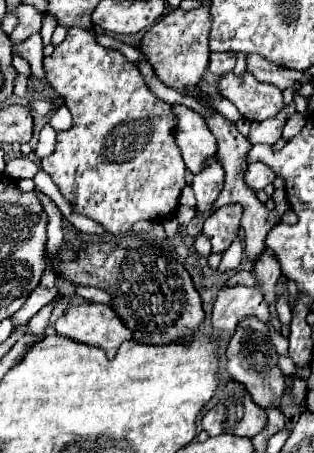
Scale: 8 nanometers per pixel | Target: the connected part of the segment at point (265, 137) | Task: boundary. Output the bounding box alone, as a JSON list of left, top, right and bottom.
[247,103,295,145]

